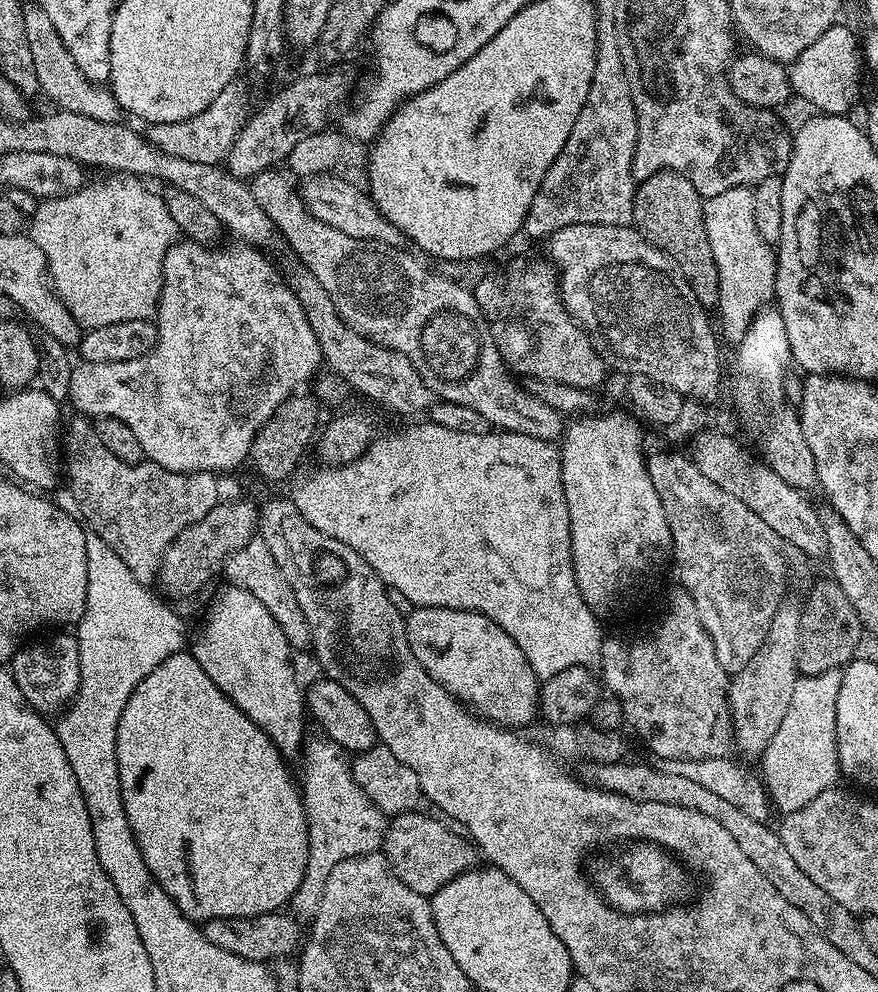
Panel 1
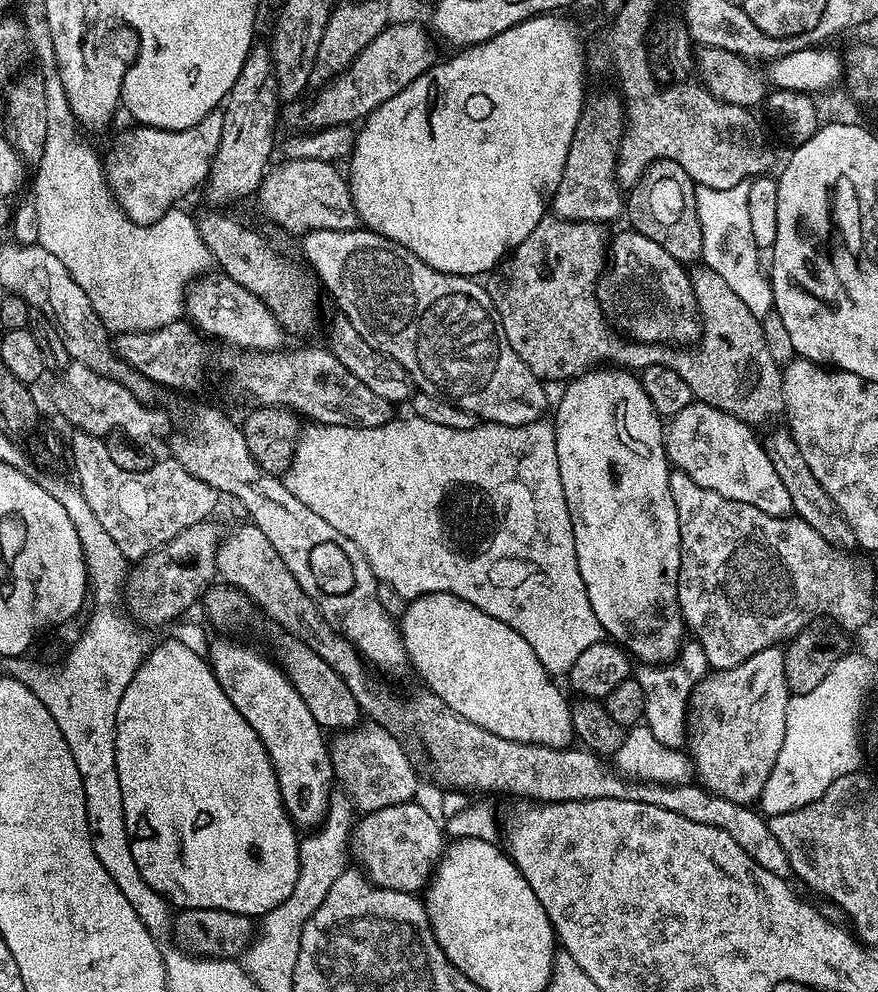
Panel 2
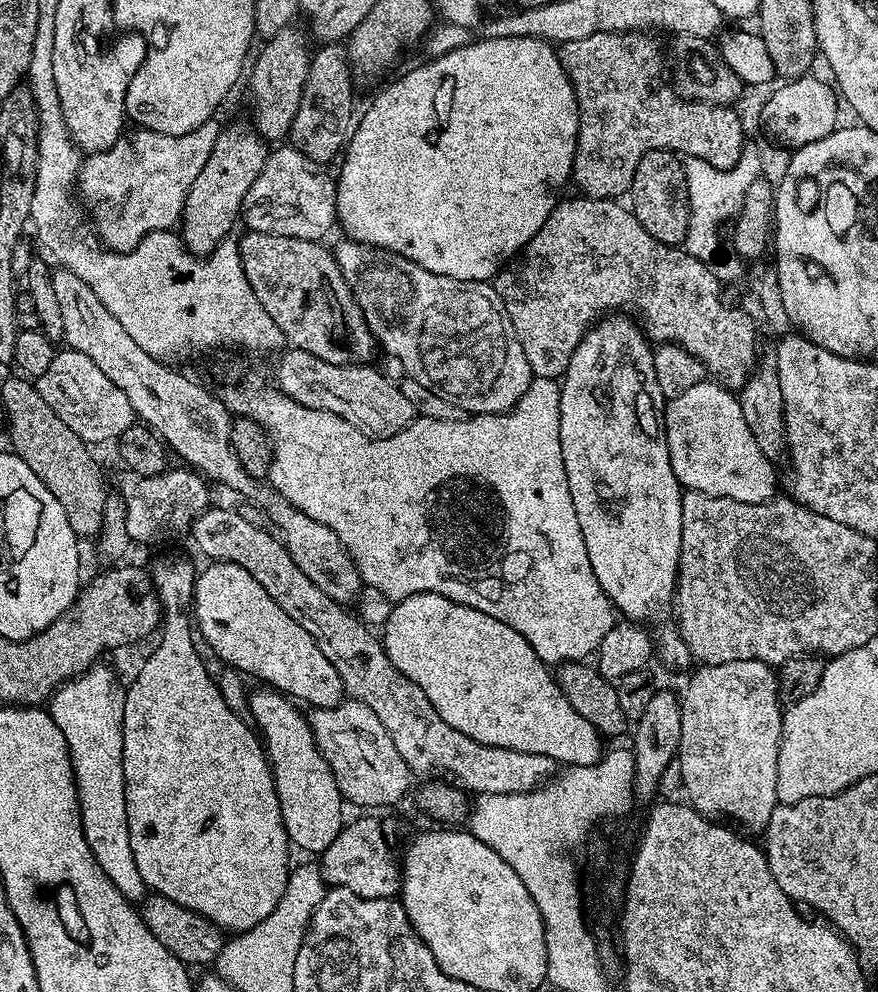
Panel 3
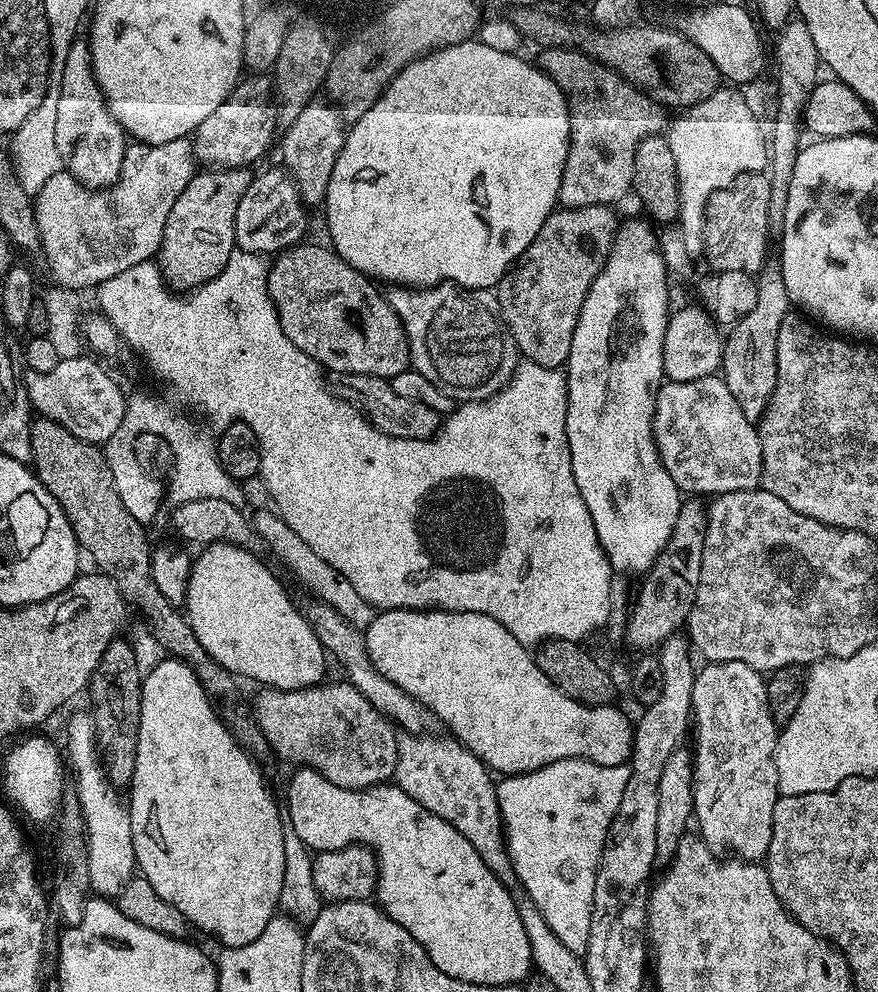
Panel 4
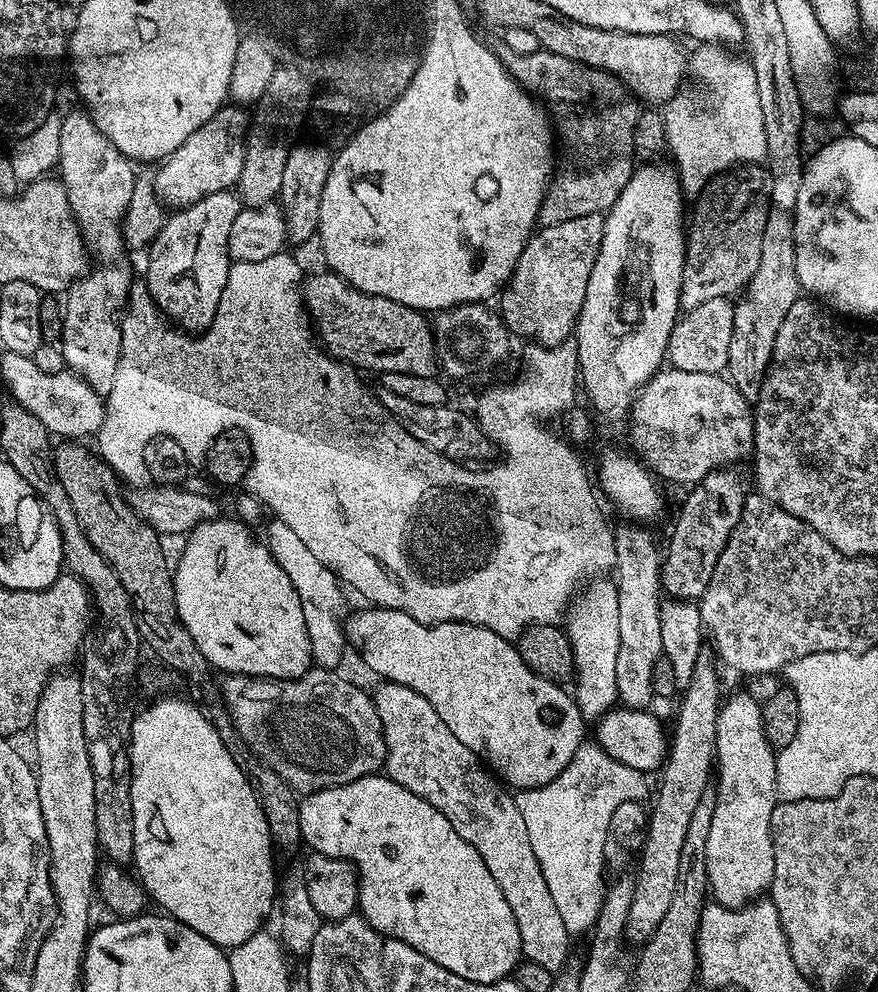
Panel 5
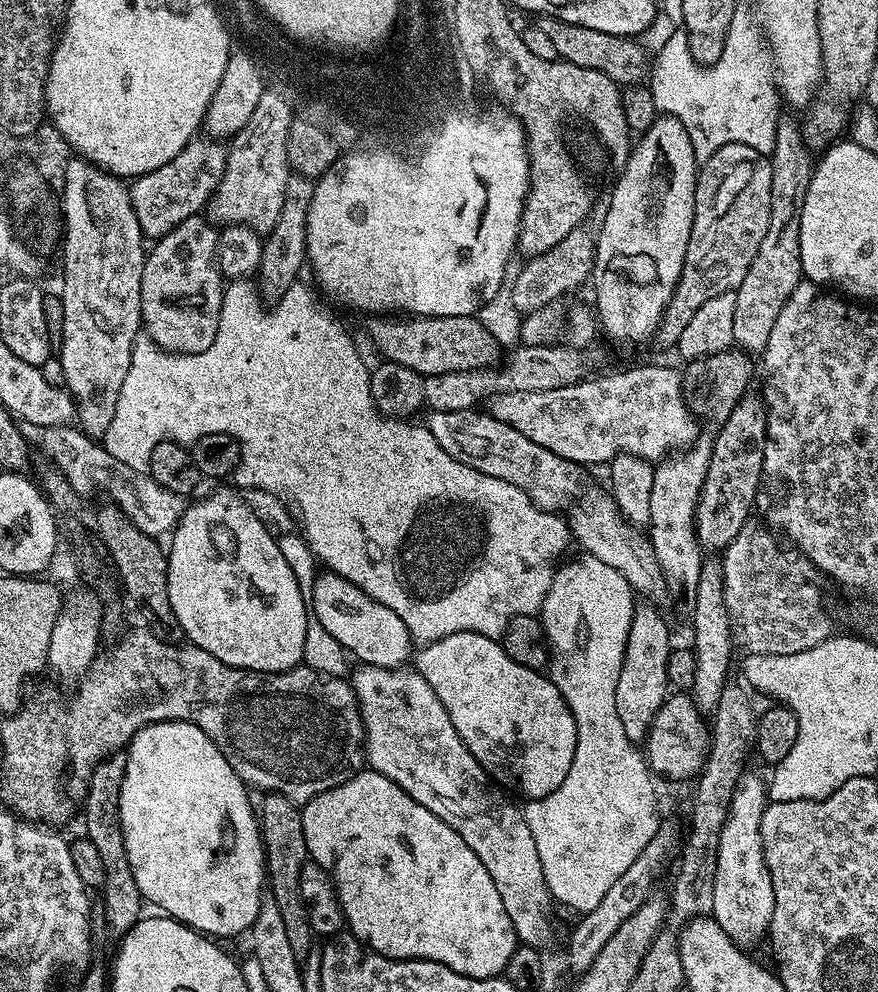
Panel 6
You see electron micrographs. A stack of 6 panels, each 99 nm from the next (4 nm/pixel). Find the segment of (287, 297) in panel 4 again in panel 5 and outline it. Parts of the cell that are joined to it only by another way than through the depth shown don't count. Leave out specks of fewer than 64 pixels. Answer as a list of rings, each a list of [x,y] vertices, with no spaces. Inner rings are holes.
[[[323,271],[313,276],[311,273],[303,281],[302,295],[315,335],[328,355],[357,370],[369,368],[376,374],[437,375],[436,338],[425,313],[390,298],[366,294],[350,286],[337,272]]]

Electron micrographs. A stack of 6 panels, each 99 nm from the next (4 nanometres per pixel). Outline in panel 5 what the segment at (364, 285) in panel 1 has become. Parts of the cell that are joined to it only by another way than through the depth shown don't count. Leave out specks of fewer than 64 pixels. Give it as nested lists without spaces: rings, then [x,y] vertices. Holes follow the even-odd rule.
[[[487,303],[455,304],[435,313],[434,335],[438,364],[448,376],[456,380],[468,380],[483,372],[492,372],[508,356],[510,333],[499,311],[488,309]]]

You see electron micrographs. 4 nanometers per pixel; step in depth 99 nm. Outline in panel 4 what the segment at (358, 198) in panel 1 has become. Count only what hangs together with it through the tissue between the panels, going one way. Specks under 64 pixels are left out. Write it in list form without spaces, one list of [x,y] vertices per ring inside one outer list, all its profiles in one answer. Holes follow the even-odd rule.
[[[283,167],[268,168],[264,173],[253,175],[246,194],[242,194],[242,202],[238,202],[238,214],[234,218],[234,234],[236,248],[241,252],[258,252],[261,254],[279,254],[303,241],[304,231],[308,228],[309,209],[302,202],[296,189],[296,183]]]

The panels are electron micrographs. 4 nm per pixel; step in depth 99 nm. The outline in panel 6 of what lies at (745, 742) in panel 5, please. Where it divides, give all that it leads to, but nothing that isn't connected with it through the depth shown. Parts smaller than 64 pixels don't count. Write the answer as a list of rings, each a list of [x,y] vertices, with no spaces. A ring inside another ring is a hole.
[[[741,776],[716,847],[714,906],[710,915],[737,942],[758,939],[771,924],[773,927],[778,912],[778,890],[772,884],[772,868],[764,857],[764,828],[760,825],[769,804],[765,777]]]

